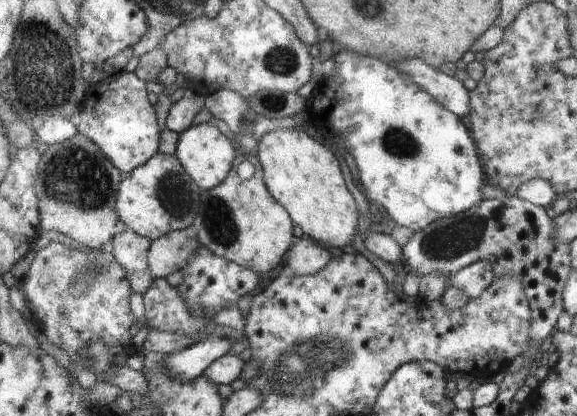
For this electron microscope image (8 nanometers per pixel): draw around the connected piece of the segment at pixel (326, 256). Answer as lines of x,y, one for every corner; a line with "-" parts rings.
301,236
286,257
287,271
294,276
308,277
321,272
331,260
332,255
326,247

